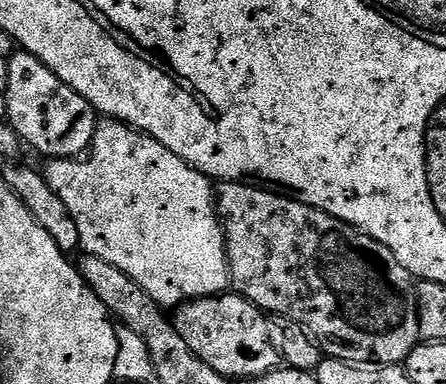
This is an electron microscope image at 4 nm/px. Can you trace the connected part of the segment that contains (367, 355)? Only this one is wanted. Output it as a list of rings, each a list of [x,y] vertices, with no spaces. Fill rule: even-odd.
[[[250,182],[219,183],[216,188],[216,211],[222,222],[222,230],[226,233],[226,257],[230,263],[230,283],[233,291],[237,295],[245,296],[267,314],[303,324],[324,345],[325,351],[333,359],[349,360],[351,364],[401,365],[422,340],[415,277],[410,275],[407,268],[400,266],[396,254],[392,254],[392,250],[388,250],[388,246],[376,242],[376,238],[364,234],[359,228],[354,228],[343,220],[337,220],[332,214],[321,212],[319,208],[302,204],[299,200],[291,200],[283,193],[273,191],[266,186],[255,186]]]

